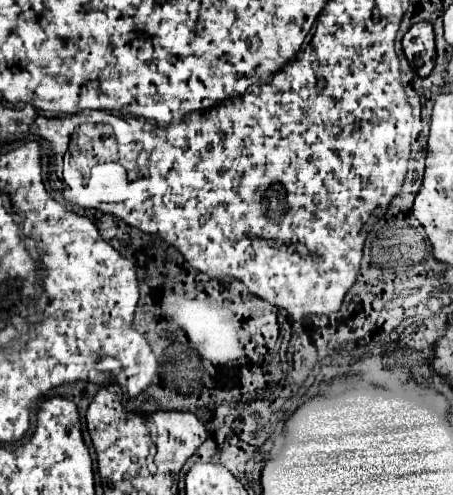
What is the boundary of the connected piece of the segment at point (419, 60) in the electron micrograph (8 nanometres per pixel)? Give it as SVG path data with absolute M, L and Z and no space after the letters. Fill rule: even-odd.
M419 22L409 28L403 38L403 50L409 60L409 66L419 78L431 74L435 64L435 36L429 22Z

